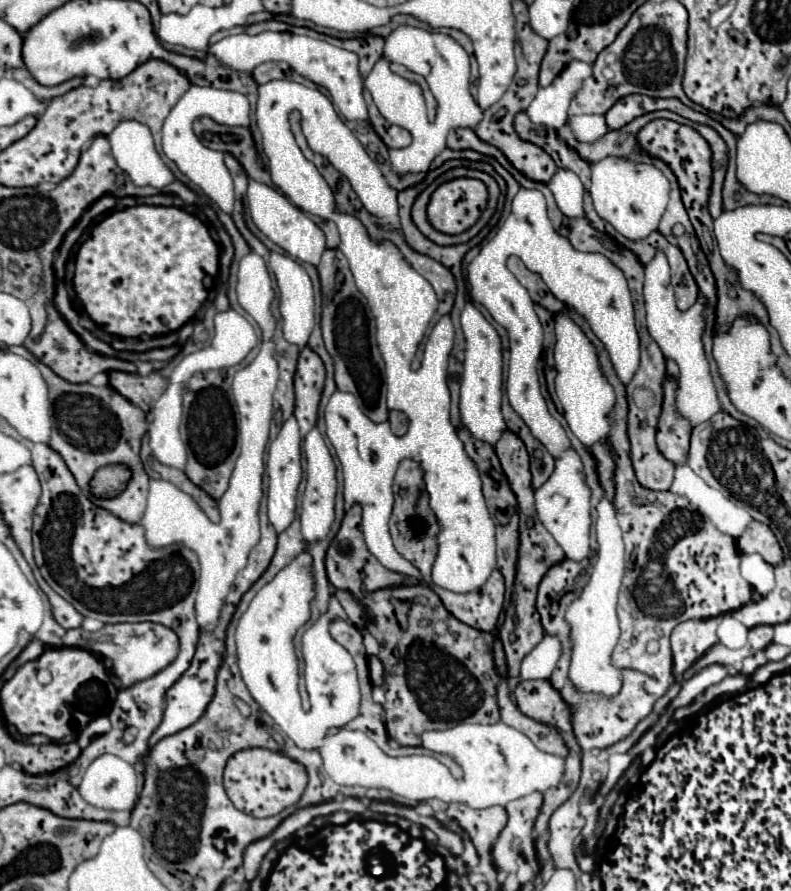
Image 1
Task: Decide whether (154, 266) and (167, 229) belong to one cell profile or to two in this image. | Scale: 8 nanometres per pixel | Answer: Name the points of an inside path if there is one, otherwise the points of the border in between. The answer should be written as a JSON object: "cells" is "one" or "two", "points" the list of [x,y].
{"cells":"one","points":[[153,265],[149,241]]}

